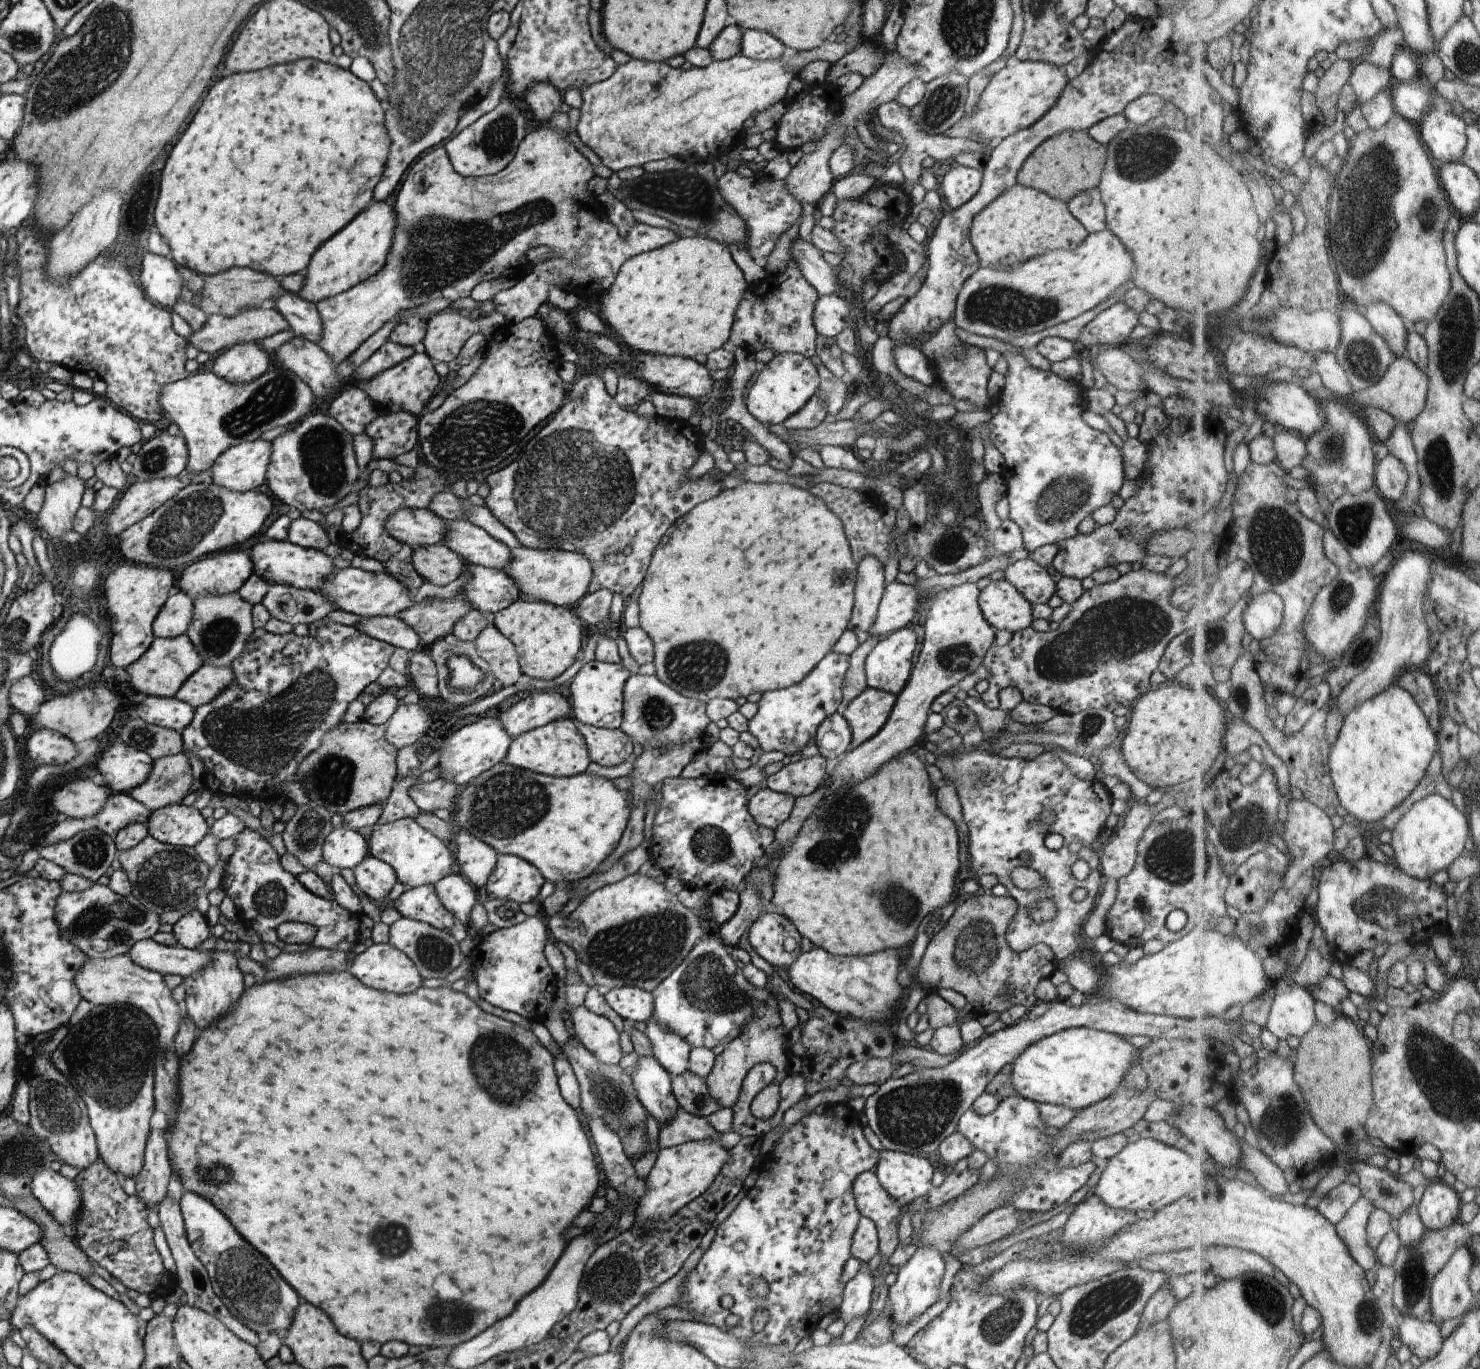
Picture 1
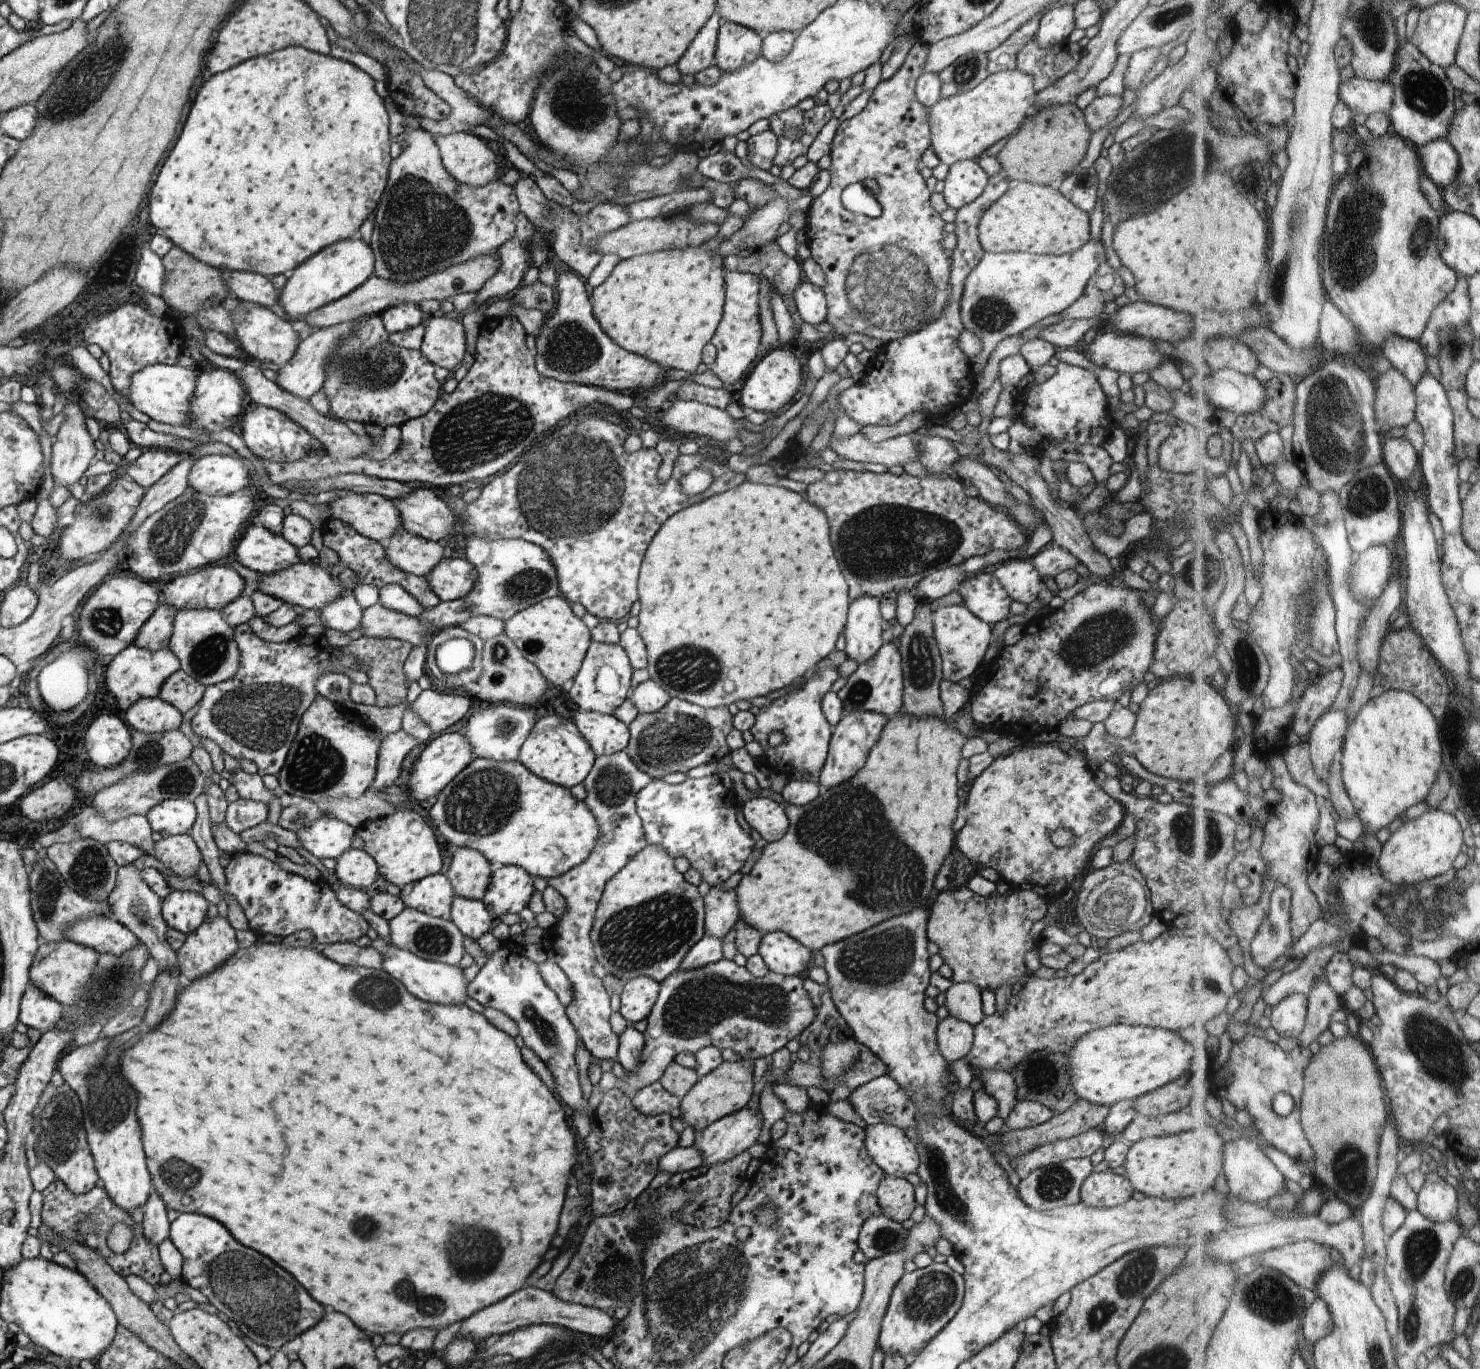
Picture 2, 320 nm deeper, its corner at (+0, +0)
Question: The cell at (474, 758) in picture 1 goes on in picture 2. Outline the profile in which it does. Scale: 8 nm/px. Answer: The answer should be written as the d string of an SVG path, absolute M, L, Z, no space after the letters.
M457 729L440 734L436 739L432 739L426 744L421 756L412 764L407 784L410 796L420 800L420 802L428 800L430 796L434 798L474 758L467 738L464 738L464 735Z

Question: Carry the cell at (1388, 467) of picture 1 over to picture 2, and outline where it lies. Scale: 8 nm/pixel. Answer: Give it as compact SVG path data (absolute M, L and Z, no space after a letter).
M1407 436L1392 437L1385 443L1386 462L1398 478L1412 480L1414 472L1420 466L1421 452Z

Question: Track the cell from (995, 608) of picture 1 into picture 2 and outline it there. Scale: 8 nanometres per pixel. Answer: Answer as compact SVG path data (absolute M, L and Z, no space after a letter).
M978 571L962 581L958 590L962 604L978 618L993 626L1006 620L1013 600L990 571Z

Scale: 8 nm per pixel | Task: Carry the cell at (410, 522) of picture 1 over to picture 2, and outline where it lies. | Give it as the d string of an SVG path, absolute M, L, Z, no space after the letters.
M342 491L328 504L332 518L340 518L362 536L375 541L385 543L394 533L404 530L394 502L382 495Z

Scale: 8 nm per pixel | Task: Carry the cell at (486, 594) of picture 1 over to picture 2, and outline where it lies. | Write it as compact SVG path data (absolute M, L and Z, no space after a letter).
M443 558L425 576L429 589L441 601L453 601L468 594L477 577L475 568L466 559Z

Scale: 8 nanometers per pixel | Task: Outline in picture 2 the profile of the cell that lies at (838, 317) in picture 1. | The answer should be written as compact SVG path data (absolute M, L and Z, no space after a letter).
M802 277L793 292L795 306L803 321L811 325L824 322L827 318L827 300L823 290Z

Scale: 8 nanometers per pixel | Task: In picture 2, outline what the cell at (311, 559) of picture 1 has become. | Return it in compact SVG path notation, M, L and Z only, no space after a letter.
M253 525L240 538L234 556L236 561L258 574L275 573L302 561L297 550L282 534Z

